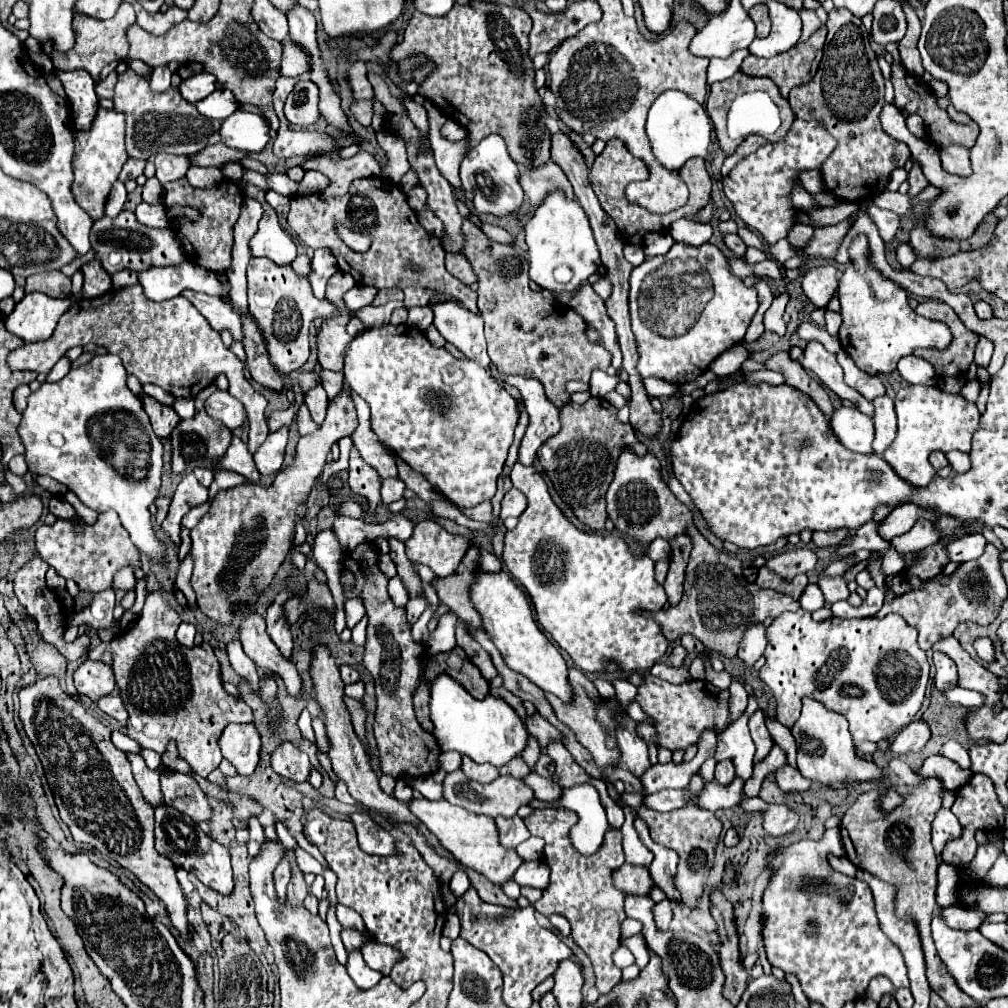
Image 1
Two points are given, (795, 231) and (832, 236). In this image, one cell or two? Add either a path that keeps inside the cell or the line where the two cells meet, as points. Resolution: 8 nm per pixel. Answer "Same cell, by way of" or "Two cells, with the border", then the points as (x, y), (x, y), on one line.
Two cells, with the border (804, 250), (805, 247), (809, 244), (809, 241), (811, 241), (811, 239), (813, 238), (813, 229)

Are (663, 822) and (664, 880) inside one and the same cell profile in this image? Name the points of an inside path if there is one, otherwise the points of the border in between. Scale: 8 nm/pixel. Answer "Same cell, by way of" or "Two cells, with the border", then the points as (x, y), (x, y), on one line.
Two cells, with the border (637, 816), (647, 824), (653, 841), (677, 852), (679, 862), (677, 863), (673, 881), (675, 889), (678, 889), (680, 893), (679, 902)

